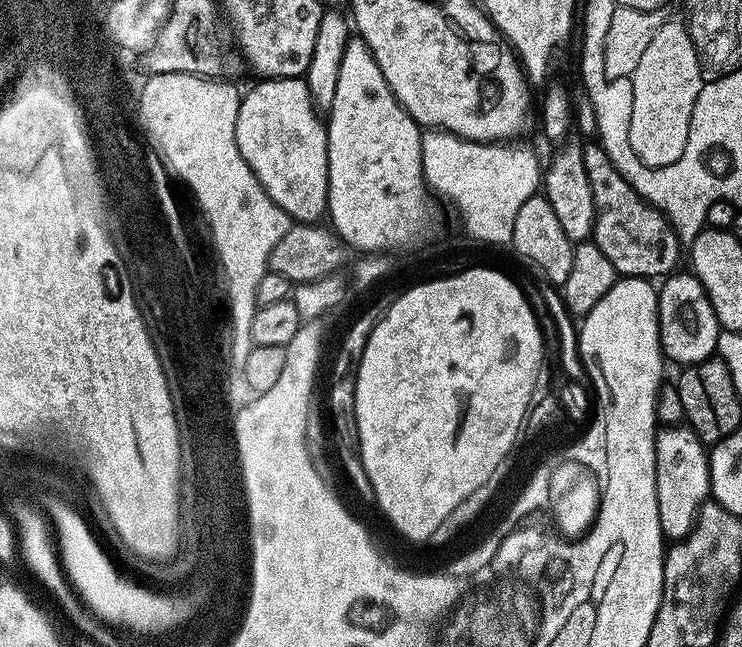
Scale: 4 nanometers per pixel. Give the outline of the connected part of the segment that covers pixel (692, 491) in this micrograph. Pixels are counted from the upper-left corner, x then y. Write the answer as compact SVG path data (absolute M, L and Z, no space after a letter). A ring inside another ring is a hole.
M665 425L655 438L655 497L658 498L660 528L670 540L683 539L693 526L696 515L707 501L710 474L707 447L687 425Z

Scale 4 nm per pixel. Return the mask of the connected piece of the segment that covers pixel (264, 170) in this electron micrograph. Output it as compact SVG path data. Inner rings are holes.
M264 78L240 98L236 145L268 197L296 222L316 222L328 211L328 130L310 98L307 79Z

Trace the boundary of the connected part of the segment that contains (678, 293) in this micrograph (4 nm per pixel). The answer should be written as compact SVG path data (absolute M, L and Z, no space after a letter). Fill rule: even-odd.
M677 270L663 277L661 284L664 285L659 285L656 297L660 349L676 366L687 366L707 360L716 351L721 327L702 282L691 271Z

